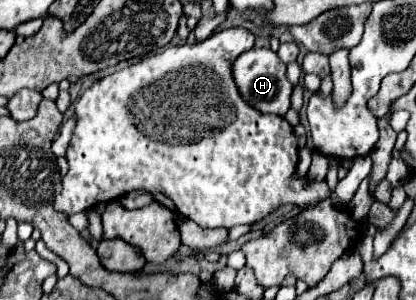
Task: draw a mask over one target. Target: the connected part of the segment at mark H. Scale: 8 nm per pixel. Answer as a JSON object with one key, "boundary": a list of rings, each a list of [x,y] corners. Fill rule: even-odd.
{"boundary":[[[249,49],[245,51],[243,55],[239,55],[233,65],[231,65],[231,71],[233,71],[233,79],[235,79],[235,85],[237,89],[241,91],[241,97],[257,111],[261,113],[273,113],[273,115],[279,115],[283,117],[289,109],[289,97],[291,97],[291,83],[287,81],[285,77],[285,65],[279,61],[277,53],[271,51],[271,49]]]}

